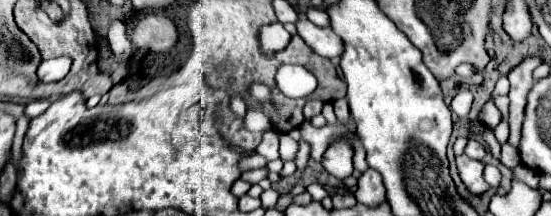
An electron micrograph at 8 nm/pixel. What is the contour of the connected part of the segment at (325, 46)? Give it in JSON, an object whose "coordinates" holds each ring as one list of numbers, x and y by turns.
{"coordinates":[[297,21,297,33,303,37,303,41,321,57,337,57,343,53,341,39,333,33,331,27,317,27,311,21]]}

